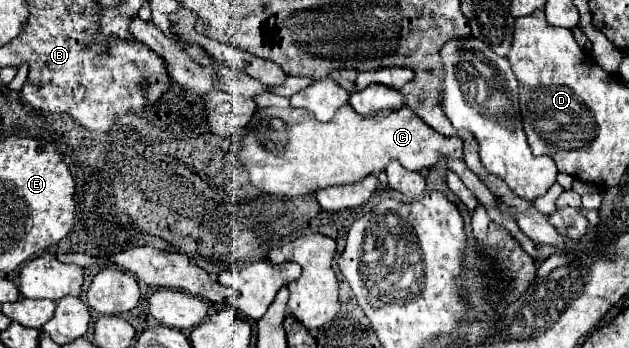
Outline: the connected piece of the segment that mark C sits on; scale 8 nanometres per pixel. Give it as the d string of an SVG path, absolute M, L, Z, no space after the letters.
M349 104L337 110L337 118L331 122L319 122L309 110L303 108L257 108L253 120L247 126L247 134L239 140L239 150L231 146L227 152L227 180L229 176L251 176L259 194L275 196L277 200L291 200L307 194L315 194L319 188L335 184L355 184L369 174L377 174L387 168L389 162L397 160L407 170L427 170L439 164L441 158L463 160L463 140L447 138L427 126L407 106L399 110L379 110L373 114L357 114Z

